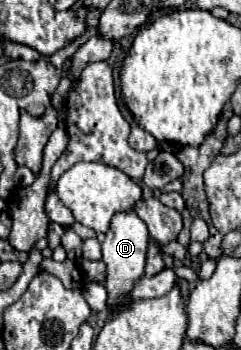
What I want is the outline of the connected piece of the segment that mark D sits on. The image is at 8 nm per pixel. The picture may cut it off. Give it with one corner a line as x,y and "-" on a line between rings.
116,212
110,222
110,230
102,242
102,260
106,262
106,290
108,290
108,306
116,304
122,308
130,302
128,292
132,284
144,274
144,260
146,260
146,246
148,246
148,228
136,216
136,212

